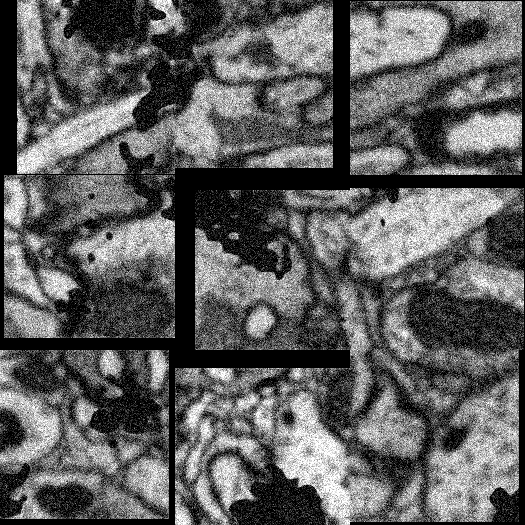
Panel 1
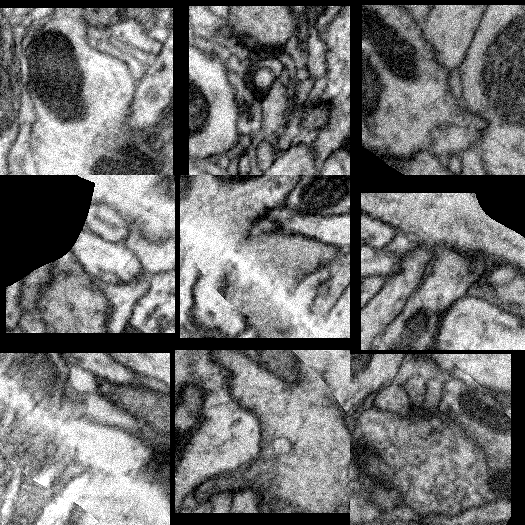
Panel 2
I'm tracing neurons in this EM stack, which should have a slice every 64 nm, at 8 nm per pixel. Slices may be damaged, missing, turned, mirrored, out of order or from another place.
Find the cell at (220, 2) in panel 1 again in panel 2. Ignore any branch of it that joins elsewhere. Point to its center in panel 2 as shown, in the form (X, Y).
(325, 192)

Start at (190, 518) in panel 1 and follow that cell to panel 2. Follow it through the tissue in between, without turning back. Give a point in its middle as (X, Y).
(454, 18)

